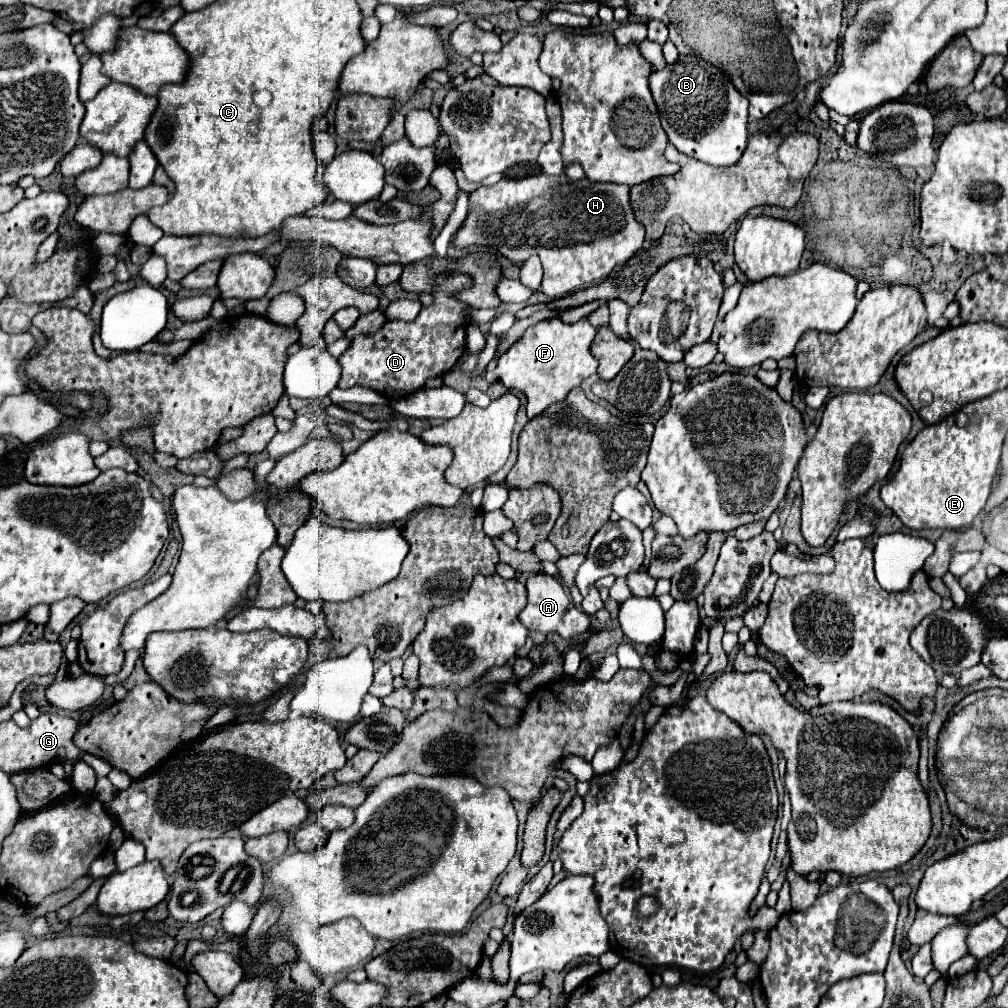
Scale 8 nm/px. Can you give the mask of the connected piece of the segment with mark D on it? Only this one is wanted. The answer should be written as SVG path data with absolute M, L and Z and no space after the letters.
M451 274L445 276L445 280L441 278L439 288L433 294L435 302L429 308L423 308L413 322L389 320L377 334L371 336L373 352L365 352L365 336L357 336L339 356L339 364L343 368L339 388L367 386L381 392L389 400L397 400L421 390L427 378L449 372L465 350L465 314L469 312L469 306L455 300L455 292L459 292L463 286L471 286L471 280L467 280L463 274Z

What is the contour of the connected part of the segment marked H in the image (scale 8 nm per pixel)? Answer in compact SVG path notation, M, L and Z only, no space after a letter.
M541 172L519 180L503 178L493 186L479 186L477 190L469 192L467 218L463 226L453 234L451 244L457 250L469 246L495 248L501 256L505 256L515 266L525 264L529 256L537 254L543 264L541 292L551 300L557 300L575 290L601 284L617 264L627 262L643 246L645 228L639 224L639 220L635 220L629 192L631 192L629 186L591 182L587 178L573 182L565 174L549 176Z

